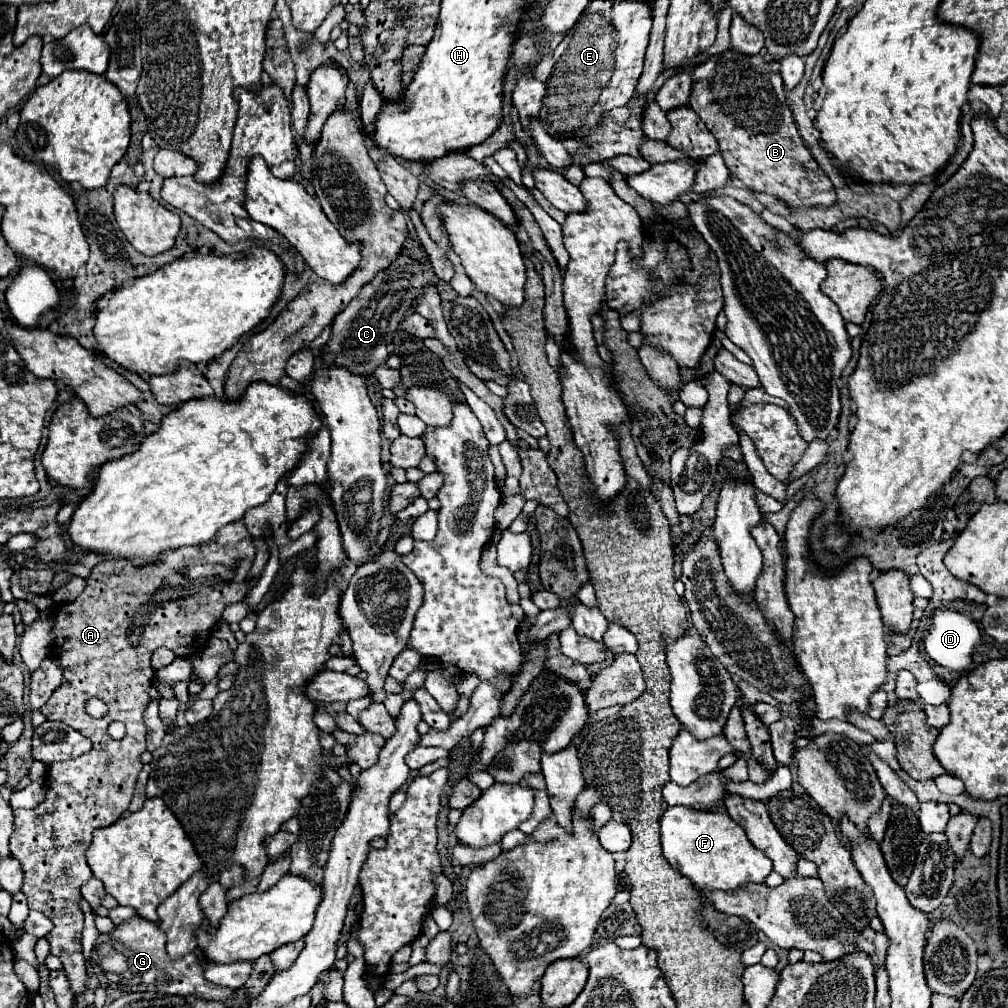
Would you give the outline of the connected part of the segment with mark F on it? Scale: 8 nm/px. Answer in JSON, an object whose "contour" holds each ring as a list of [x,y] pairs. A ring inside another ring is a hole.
{"contour":[[[670,806],[660,818],[660,834],[664,858],[698,890],[732,892],[750,882],[764,882],[772,872],[772,860],[752,846],[744,830],[726,812]]]}

